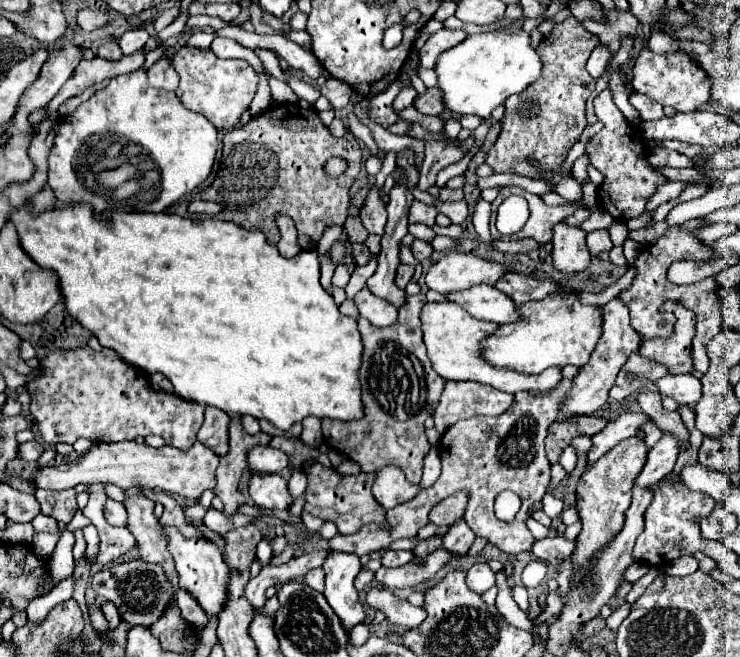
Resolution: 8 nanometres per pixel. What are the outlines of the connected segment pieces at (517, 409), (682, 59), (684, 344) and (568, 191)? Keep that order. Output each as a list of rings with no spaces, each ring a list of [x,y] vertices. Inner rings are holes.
[[[564,378],[550,394],[544,396],[532,396],[530,392],[518,392],[514,404],[500,416],[484,416],[484,418],[472,418],[472,420],[460,420],[454,426],[450,426],[438,444],[440,460],[442,460],[442,474],[440,478],[426,490],[422,490],[416,498],[410,502],[404,502],[402,506],[396,506],[386,512],[386,518],[390,522],[388,528],[382,526],[362,526],[356,534],[350,536],[334,536],[328,540],[328,548],[304,552],[296,558],[292,558],[286,564],[280,566],[264,566],[262,572],[248,582],[244,588],[244,598],[250,602],[250,606],[264,606],[264,592],[266,588],[274,586],[276,582],[286,582],[292,578],[304,576],[308,570],[318,568],[324,564],[326,556],[330,552],[348,552],[356,556],[372,554],[382,548],[386,548],[392,540],[398,538],[414,538],[416,532],[428,524],[428,512],[432,506],[448,498],[450,494],[456,494],[458,490],[468,492],[468,504],[470,504],[470,528],[476,536],[486,538],[494,546],[498,546],[506,554],[520,554],[530,552],[534,546],[534,536],[526,526],[526,520],[530,518],[530,510],[536,502],[542,500],[546,494],[546,486],[550,482],[550,462],[544,452],[544,438],[548,426],[556,420],[560,414],[560,404],[564,402],[566,394],[572,390],[572,378]],[[502,490],[512,490],[520,496],[522,508],[516,514],[512,522],[502,522],[494,514],[494,500]]]
[[[648,46],[642,48],[632,70],[632,86],[636,92],[654,98],[662,106],[672,106],[678,112],[694,112],[710,100],[710,80],[706,72],[692,56],[684,52],[656,54]]]
[[[668,302],[662,310],[672,310],[676,314],[676,330],[672,338],[658,338],[658,340],[644,340],[640,346],[640,356],[660,362],[668,368],[670,374],[688,374],[692,372],[692,358],[690,358],[690,342],[694,336],[694,314],[676,306],[676,302]]]
[[[574,16],[564,20],[562,24],[556,24],[552,34],[540,42],[538,50],[540,50],[540,58],[544,58],[544,74],[540,76],[540,82],[536,82],[536,86],[528,86],[528,90],[524,90],[524,94],[514,94],[504,104],[506,114],[502,118],[502,132],[496,140],[496,144],[490,148],[488,158],[486,158],[486,164],[492,166],[494,172],[510,172],[510,174],[536,178],[536,180],[544,178],[552,186],[552,192],[560,194],[564,200],[582,198],[582,190],[580,190],[578,182],[572,178],[572,174],[560,176],[560,174],[556,174],[556,168],[560,168],[566,162],[570,148],[580,140],[580,134],[584,130],[586,98],[592,94],[592,86],[594,86],[594,78],[586,70],[586,60],[590,58],[590,52],[596,42],[598,42],[598,38],[594,34],[590,34],[582,26],[582,22],[578,22]]]

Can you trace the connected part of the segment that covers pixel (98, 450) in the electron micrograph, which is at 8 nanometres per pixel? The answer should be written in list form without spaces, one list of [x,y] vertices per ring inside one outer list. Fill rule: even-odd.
[[[116,442],[116,444],[92,444],[86,454],[80,454],[72,462],[40,468],[32,476],[32,480],[36,488],[48,490],[76,488],[78,484],[114,484],[122,490],[150,488],[156,492],[180,494],[184,498],[198,500],[204,490],[216,486],[216,468],[218,456],[200,442],[194,442],[190,450],[178,450],[174,446],[150,448],[146,444],[136,442]]]

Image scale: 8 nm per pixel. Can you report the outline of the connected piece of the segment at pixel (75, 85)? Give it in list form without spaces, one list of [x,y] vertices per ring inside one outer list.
[[[142,48],[136,54],[126,56],[126,64],[124,62],[110,62],[110,60],[98,58],[98,56],[94,60],[82,60],[76,66],[74,74],[70,76],[70,80],[62,86],[62,90],[56,94],[56,98],[52,98],[52,102],[48,104],[48,113],[44,120],[57,119],[59,117],[58,106],[72,96],[82,94],[86,88],[90,88],[106,78],[114,78],[118,74],[124,74],[124,72],[128,74],[132,70],[138,70],[144,64],[144,58],[146,58],[146,50]]]

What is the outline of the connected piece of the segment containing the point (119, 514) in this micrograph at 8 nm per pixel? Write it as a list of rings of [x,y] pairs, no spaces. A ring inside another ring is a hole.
[[[112,498],[104,502],[104,516],[112,526],[126,526],[126,508]]]

